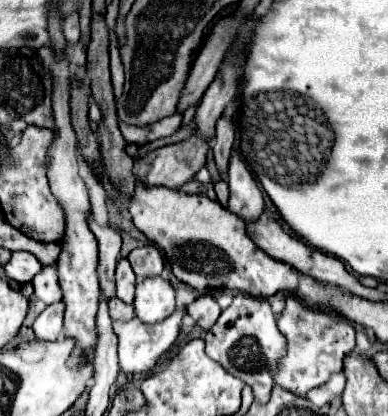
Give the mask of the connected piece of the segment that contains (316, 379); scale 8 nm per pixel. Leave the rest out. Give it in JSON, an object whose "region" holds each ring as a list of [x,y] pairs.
{"region":[[[287,296],[287,306],[279,314],[277,324],[287,338],[287,354],[277,360],[273,380],[301,398],[305,398],[311,388],[325,384],[331,374],[341,372],[343,358],[355,348],[355,330],[347,318],[333,310],[311,308],[293,296]]]}

